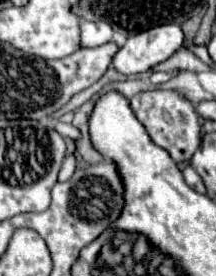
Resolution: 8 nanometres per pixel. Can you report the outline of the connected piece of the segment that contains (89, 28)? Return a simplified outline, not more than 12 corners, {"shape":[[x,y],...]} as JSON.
{"shape":[[81,23],[81,47],[109,43],[109,23]]}

